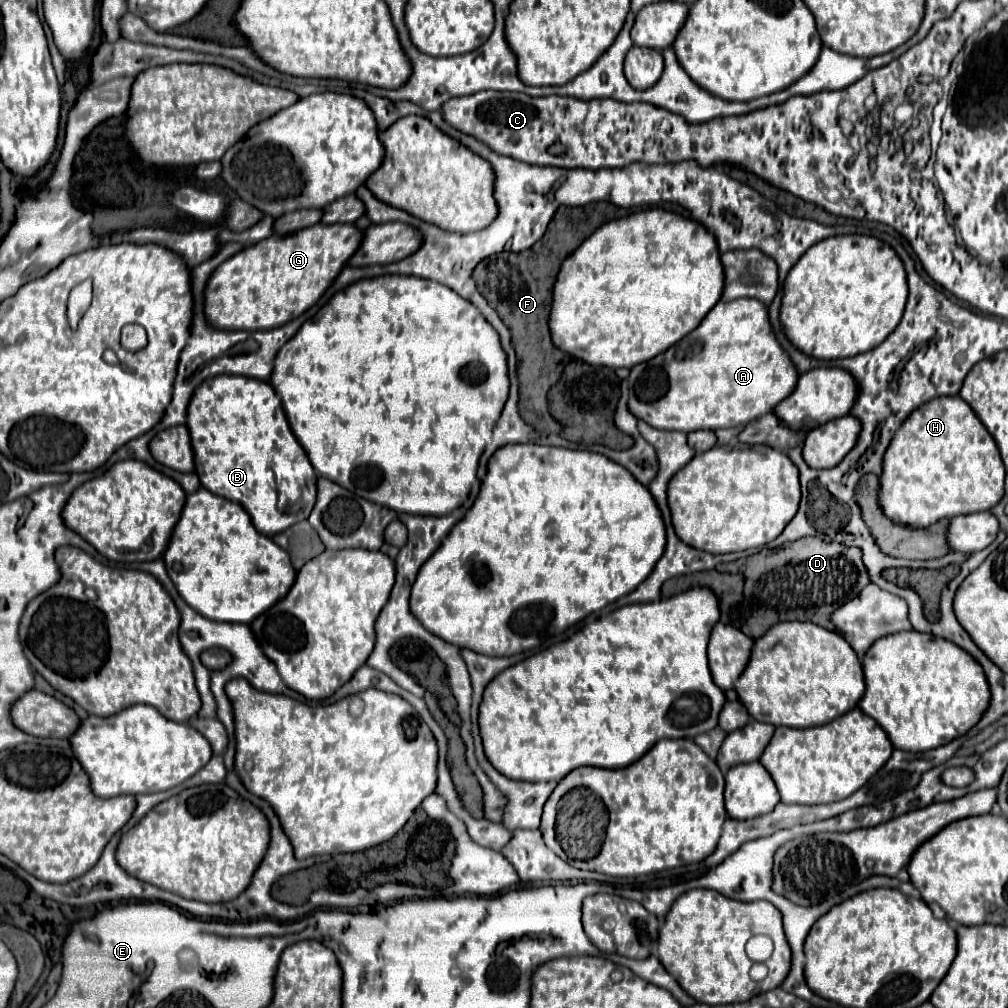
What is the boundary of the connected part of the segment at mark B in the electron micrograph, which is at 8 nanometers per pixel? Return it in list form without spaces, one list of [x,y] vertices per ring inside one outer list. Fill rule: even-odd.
[[[216,375],[202,381],[190,397],[186,427],[194,451],[194,473],[198,475],[200,485],[214,495],[240,503],[258,531],[272,537],[292,523],[308,519],[316,501],[316,473],[290,431],[278,395],[266,381],[242,375]]]

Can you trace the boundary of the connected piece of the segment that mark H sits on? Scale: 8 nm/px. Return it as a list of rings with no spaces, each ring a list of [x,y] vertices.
[[[948,395],[948,397],[938,397],[938,399],[932,399],[924,405],[920,405],[916,411],[912,411],[912,415],[906,417],[906,421],[894,431],[892,435],[892,443],[888,445],[886,453],[884,453],[884,459],[882,459],[882,475],[880,475],[880,491],[878,491],[878,503],[884,511],[884,515],[894,521],[894,523],[900,523],[900,525],[906,525],[906,527],[928,527],[932,523],[936,523],[938,519],[944,519],[944,517],[956,517],[956,515],[964,515],[964,513],[978,513],[978,511],[988,511],[992,509],[1002,497],[1004,497],[1004,465],[1002,465],[1002,459],[1000,459],[1000,453],[998,453],[998,447],[996,447],[996,441],[992,439],[992,435],[988,433],[988,429],[980,423],[980,419],[976,417],[976,413],[968,407],[968,403],[964,403],[964,399],[960,399],[958,395]]]

